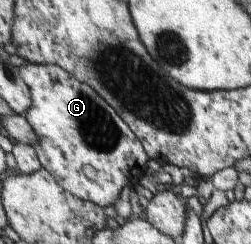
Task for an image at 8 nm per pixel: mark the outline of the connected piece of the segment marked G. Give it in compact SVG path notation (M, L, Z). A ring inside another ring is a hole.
M33 64L19 67L21 76L29 85L33 104L24 117L38 134L39 142L32 146L36 150L38 159L57 181L73 193L76 197L94 202L104 207L113 205L121 197L124 187L137 184L148 171L149 157L142 142L128 127L124 118L89 85L80 83L73 74L68 73L59 65Z

